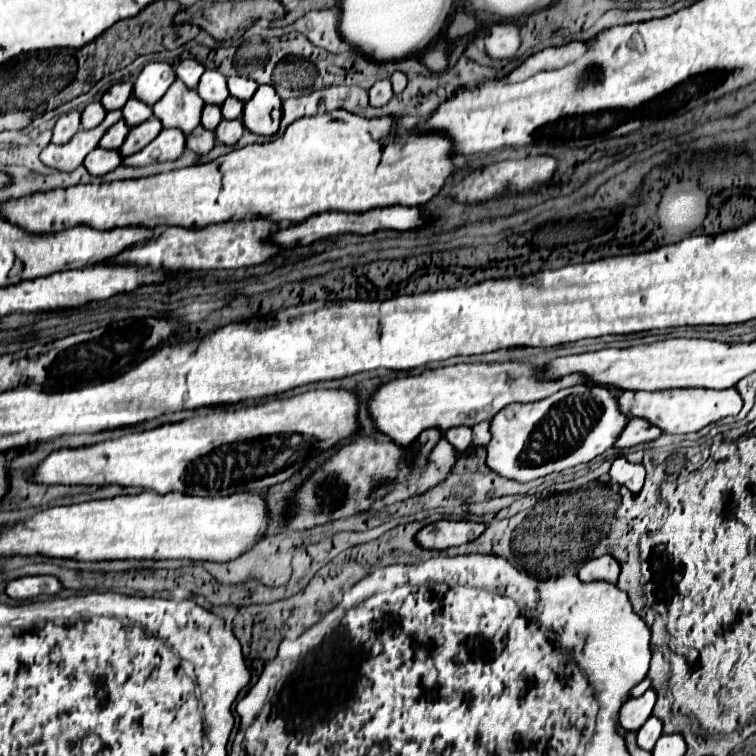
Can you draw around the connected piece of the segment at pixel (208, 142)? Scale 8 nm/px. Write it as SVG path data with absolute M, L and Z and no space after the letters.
M197 126L187 136L187 148L195 154L207 154L215 146L215 134L211 130L205 130L203 126Z

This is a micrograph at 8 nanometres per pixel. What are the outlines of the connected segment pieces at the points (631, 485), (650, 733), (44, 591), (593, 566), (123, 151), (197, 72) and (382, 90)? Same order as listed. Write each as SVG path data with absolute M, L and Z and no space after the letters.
M617 456L611 464L609 476L613 482L627 486L631 492L639 492L645 480L643 464L631 464L625 456Z
M655 716L647 718L647 722L637 730L637 744L643 750L653 750L655 742L659 740L659 736L663 734L663 722Z
M23 576L7 584L7 594L15 600L29 600L37 596L55 596L63 590L63 584L55 576Z
M599 556L595 560L589 560L581 570L579 570L579 578L583 582L591 582L591 580L605 580L605 582L617 582L619 578L619 562L611 556Z
M153 116L151 120L147 122L141 122L139 126L133 126L125 138L125 142L119 146L119 154L125 158L125 156L131 156L139 150L143 150L151 140L157 138L157 134L161 132L161 122Z
M189 58L189 60L183 60L177 68L175 68L175 74L181 82L185 82L187 88L197 88L197 82L201 78L201 74L205 72L205 66L201 62L197 62L195 58Z
M379 80L371 86L369 90L369 100L371 100L371 106L385 106L389 100L391 100L393 92L391 92L391 82L389 80Z

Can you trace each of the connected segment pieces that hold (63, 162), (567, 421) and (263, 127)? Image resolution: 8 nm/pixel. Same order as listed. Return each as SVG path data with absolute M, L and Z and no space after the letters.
M113 110L113 112L107 112L105 120L93 128L93 130L79 130L67 144L63 146L55 146L55 144L49 144L43 152L41 152L41 162L49 168L55 168L59 172L71 172L75 170L77 166L83 164L85 156L97 148L97 142L99 138L105 134L105 130L109 126L113 126L117 120L121 120L121 110Z
M597 384L571 386L531 404L515 402L499 410L491 420L487 464L499 476L529 482L601 456L613 448L627 422L627 414L619 410L619 398Z
M259 86L243 108L243 124L249 132L271 136L279 130L281 100L273 86Z

